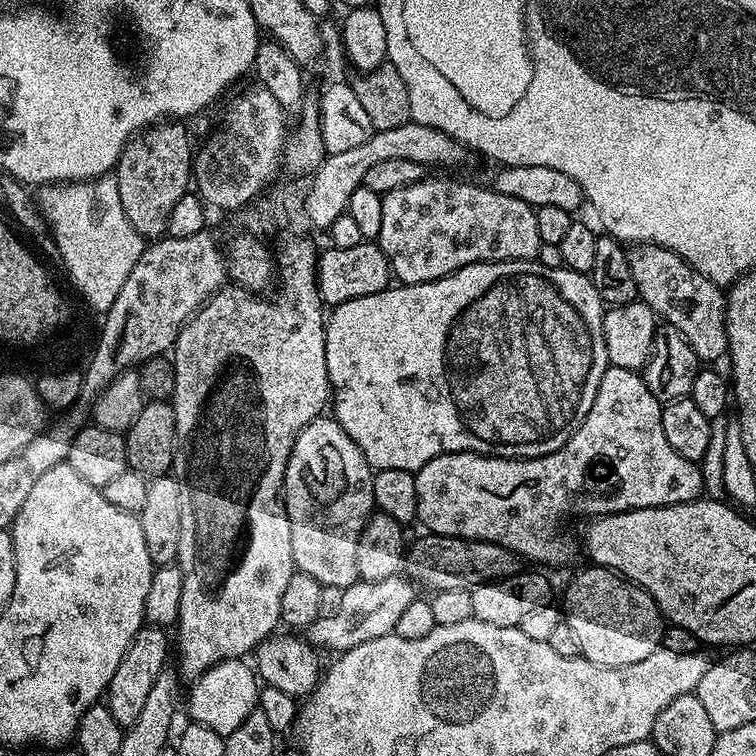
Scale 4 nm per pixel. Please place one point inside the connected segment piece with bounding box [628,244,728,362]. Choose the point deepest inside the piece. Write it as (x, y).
(680, 297)

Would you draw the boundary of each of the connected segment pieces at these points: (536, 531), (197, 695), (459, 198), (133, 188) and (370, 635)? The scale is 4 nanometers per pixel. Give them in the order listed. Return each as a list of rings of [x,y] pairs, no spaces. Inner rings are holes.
[[[609,366],[606,370],[606,374],[602,374],[602,383],[598,385],[598,394],[594,398],[594,406],[590,406],[590,414],[586,414],[584,421],[578,426],[578,430],[574,430],[574,434],[566,442],[566,446],[562,446],[558,450],[554,450],[550,454],[545,456],[539,456],[538,458],[530,458],[529,460],[511,460],[510,458],[502,458],[501,456],[483,456],[477,452],[441,452],[439,456],[436,456],[430,462],[426,462],[426,466],[422,466],[418,469],[416,474],[416,485],[418,486],[418,514],[416,520],[419,523],[424,523],[429,533],[434,536],[457,536],[458,538],[466,538],[467,540],[485,540],[486,542],[494,542],[498,546],[506,546],[506,550],[513,552],[515,556],[523,558],[525,561],[533,560],[533,565],[544,566],[540,564],[564,564],[568,560],[568,536],[564,533],[564,519],[567,516],[584,516],[583,518],[595,518],[597,516],[605,516],[611,512],[629,512],[635,508],[657,508],[658,506],[670,506],[671,504],[685,504],[691,500],[701,499],[704,492],[704,476],[700,473],[700,466],[697,461],[687,460],[682,458],[682,454],[678,454],[678,450],[674,450],[674,446],[670,446],[670,442],[666,439],[666,433],[662,430],[662,404],[654,398],[654,394],[650,394],[650,390],[646,386],[643,375],[639,371],[631,372],[625,368],[614,368]]]
[[[223,660],[206,670],[191,685],[192,693],[188,696],[188,712],[195,723],[214,730],[219,736],[226,737],[258,707],[261,685],[251,663],[239,660]]]
[[[425,178],[410,186],[383,193],[380,248],[400,284],[425,284],[440,280],[468,264],[487,264],[493,260],[536,260],[540,255],[536,209],[518,198],[495,192],[491,186],[467,184],[464,180]]]
[[[161,122],[139,132],[128,141],[114,169],[122,210],[145,238],[160,238],[168,231],[170,210],[193,183],[194,143],[180,122]]]
[[[404,574],[382,578],[382,582],[359,579],[339,593],[336,612],[325,611],[306,629],[306,639],[317,649],[329,648],[332,654],[339,654],[350,651],[354,646],[362,646],[362,642],[393,635],[398,617],[404,613],[406,606],[410,606],[410,602],[418,599],[416,591],[417,585]]]

